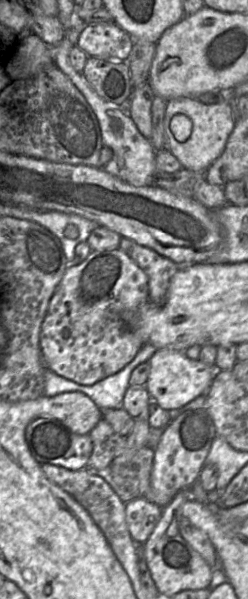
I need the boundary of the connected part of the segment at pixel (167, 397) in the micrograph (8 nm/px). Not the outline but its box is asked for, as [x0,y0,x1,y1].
[145,349,218,411]

